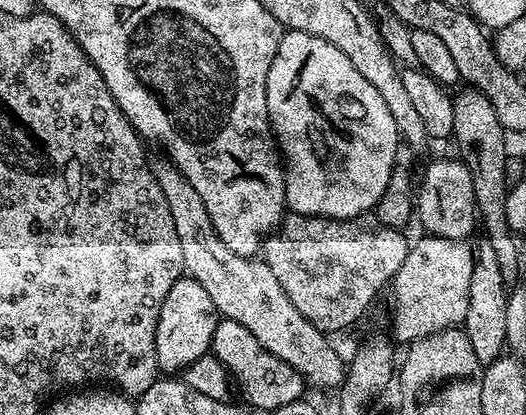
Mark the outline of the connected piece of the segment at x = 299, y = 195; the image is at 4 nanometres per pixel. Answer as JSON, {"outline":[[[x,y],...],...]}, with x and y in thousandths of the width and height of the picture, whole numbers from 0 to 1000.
{"outline":[[[544,75],[530,120],[523,120],[523,149],[508,169],[508,275],[540,386],[542,489],[563,518],[663,530],[715,504],[728,458],[736,458],[736,429],[743,429],[743,410],[759,386],[755,306],[728,227],[667,159],[652,120],[605,87]]]}

